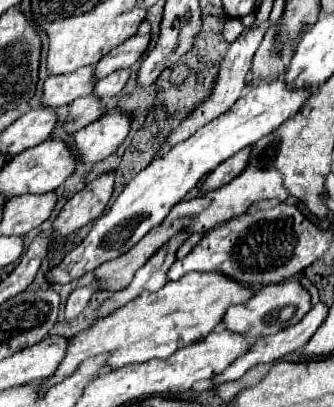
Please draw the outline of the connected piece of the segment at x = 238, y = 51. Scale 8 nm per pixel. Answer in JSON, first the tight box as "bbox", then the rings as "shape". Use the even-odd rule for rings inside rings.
{"bbox":[156,21,270,159],"shape":[[[264,21],[262,25],[258,25],[258,27],[250,27],[246,33],[242,33],[234,43],[232,43],[232,47],[230,47],[230,51],[228,51],[228,55],[226,55],[226,59],[224,59],[224,63],[220,65],[220,73],[218,73],[218,81],[216,81],[216,85],[214,85],[214,91],[212,91],[212,95],[202,103],[202,105],[198,105],[196,107],[196,111],[190,115],[190,117],[186,117],[174,131],[172,131],[172,135],[166,139],[166,143],[162,145],[162,149],[156,153],[156,159],[158,157],[162,157],[162,155],[166,155],[176,143],[180,143],[180,141],[184,141],[184,139],[188,139],[190,135],[194,135],[194,131],[198,131],[200,127],[204,127],[206,123],[210,123],[212,119],[216,119],[216,117],[220,117],[222,113],[226,113],[238,99],[240,99],[240,95],[242,95],[242,89],[244,89],[244,83],[246,83],[246,73],[250,71],[250,67],[252,67],[252,57],[254,57],[254,53],[256,53],[256,49],[260,47],[260,43],[262,43],[262,37],[264,37],[264,33],[266,33],[266,29],[270,27],[270,23],[268,21]]]}

